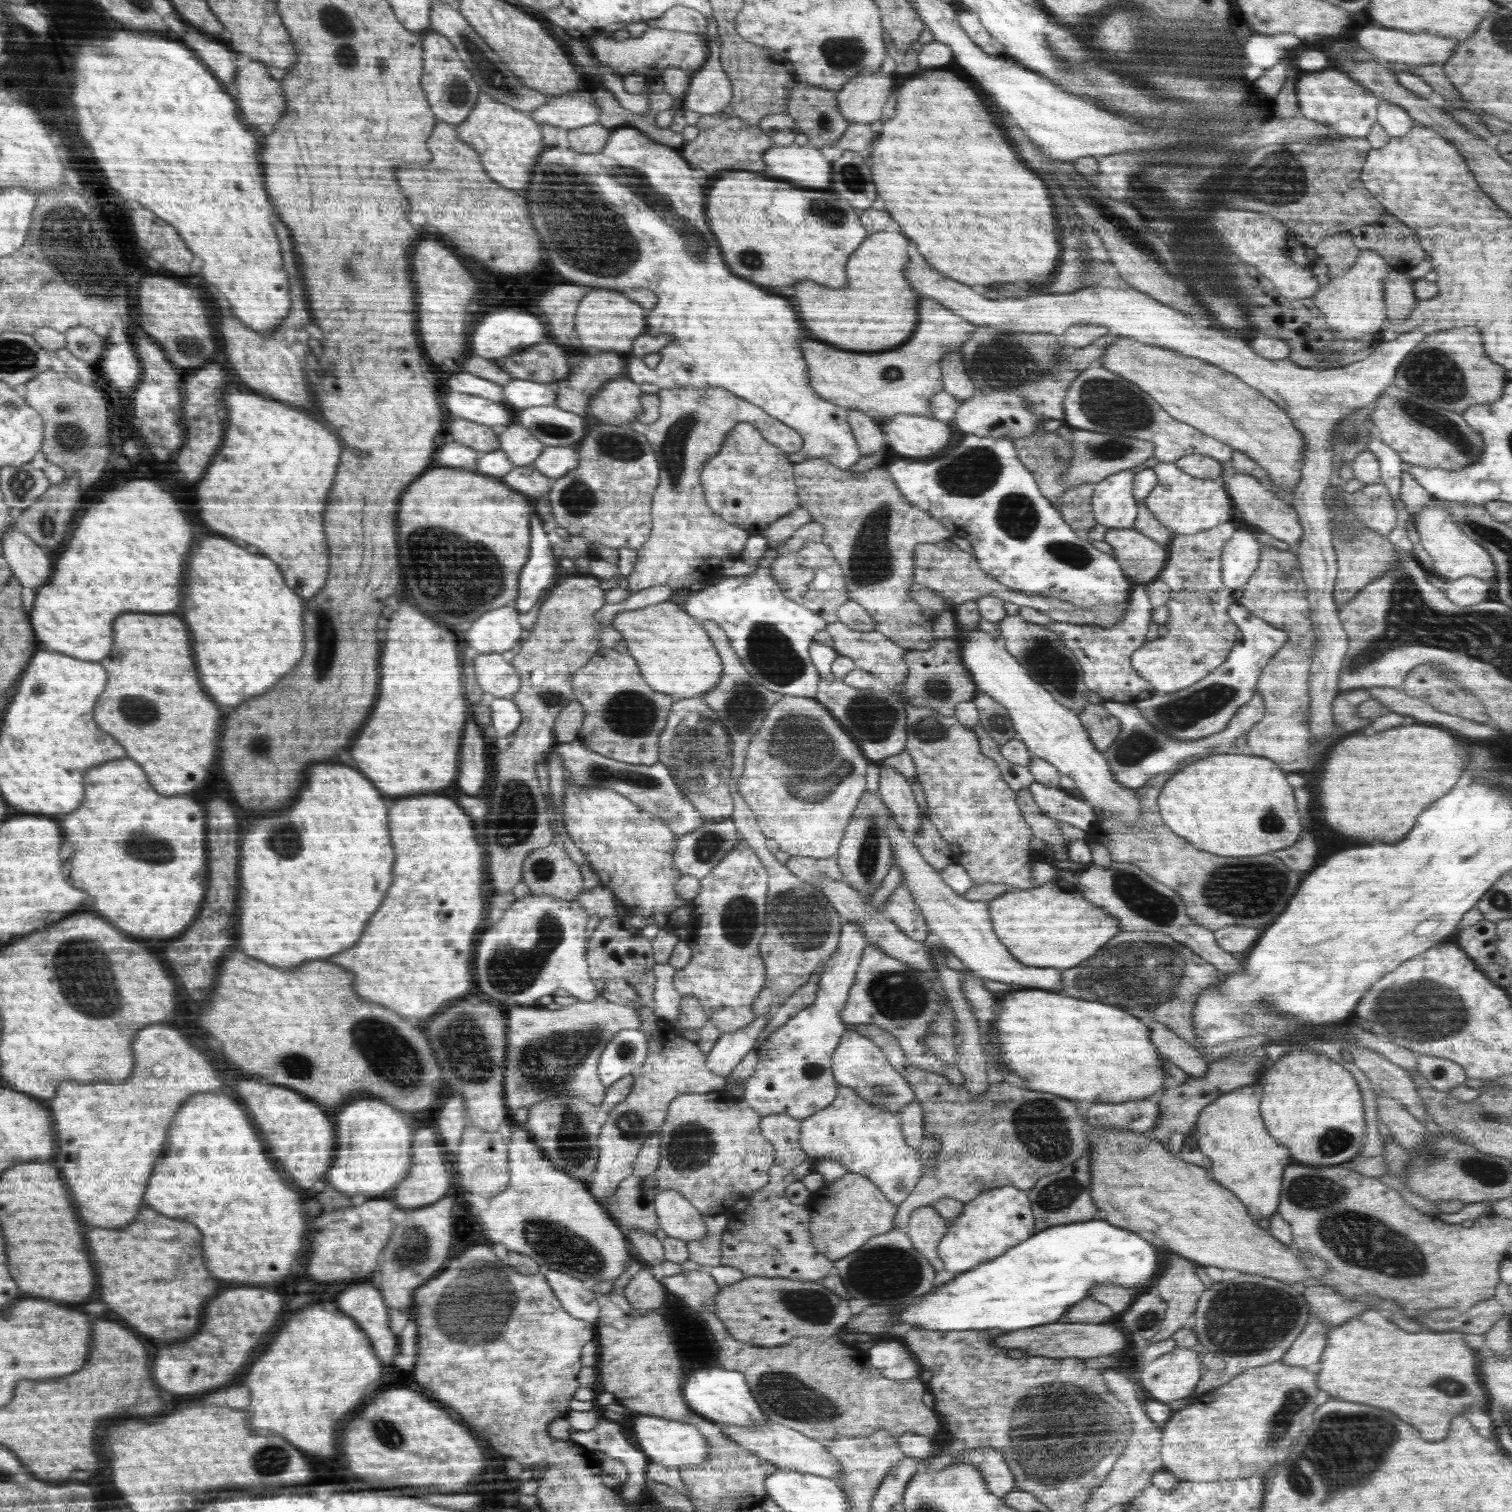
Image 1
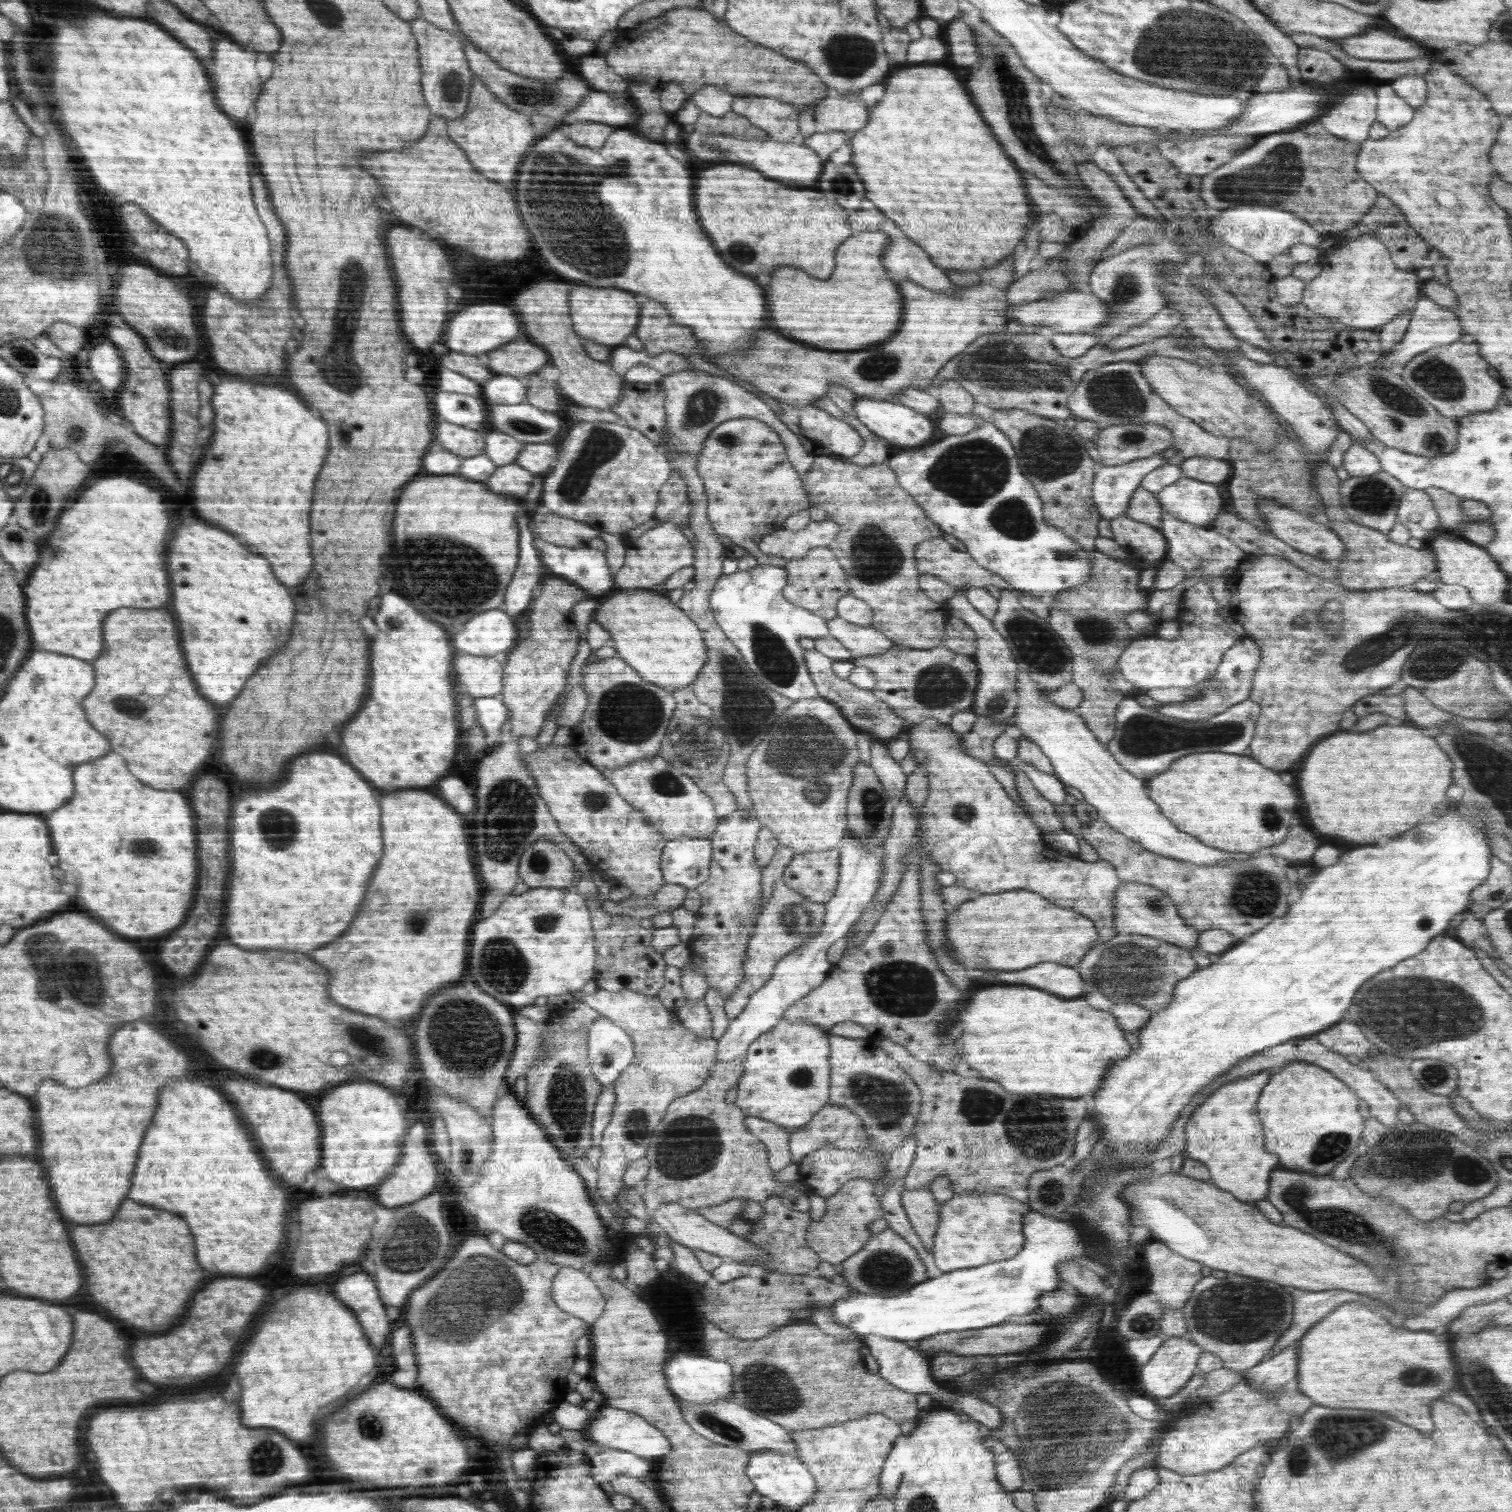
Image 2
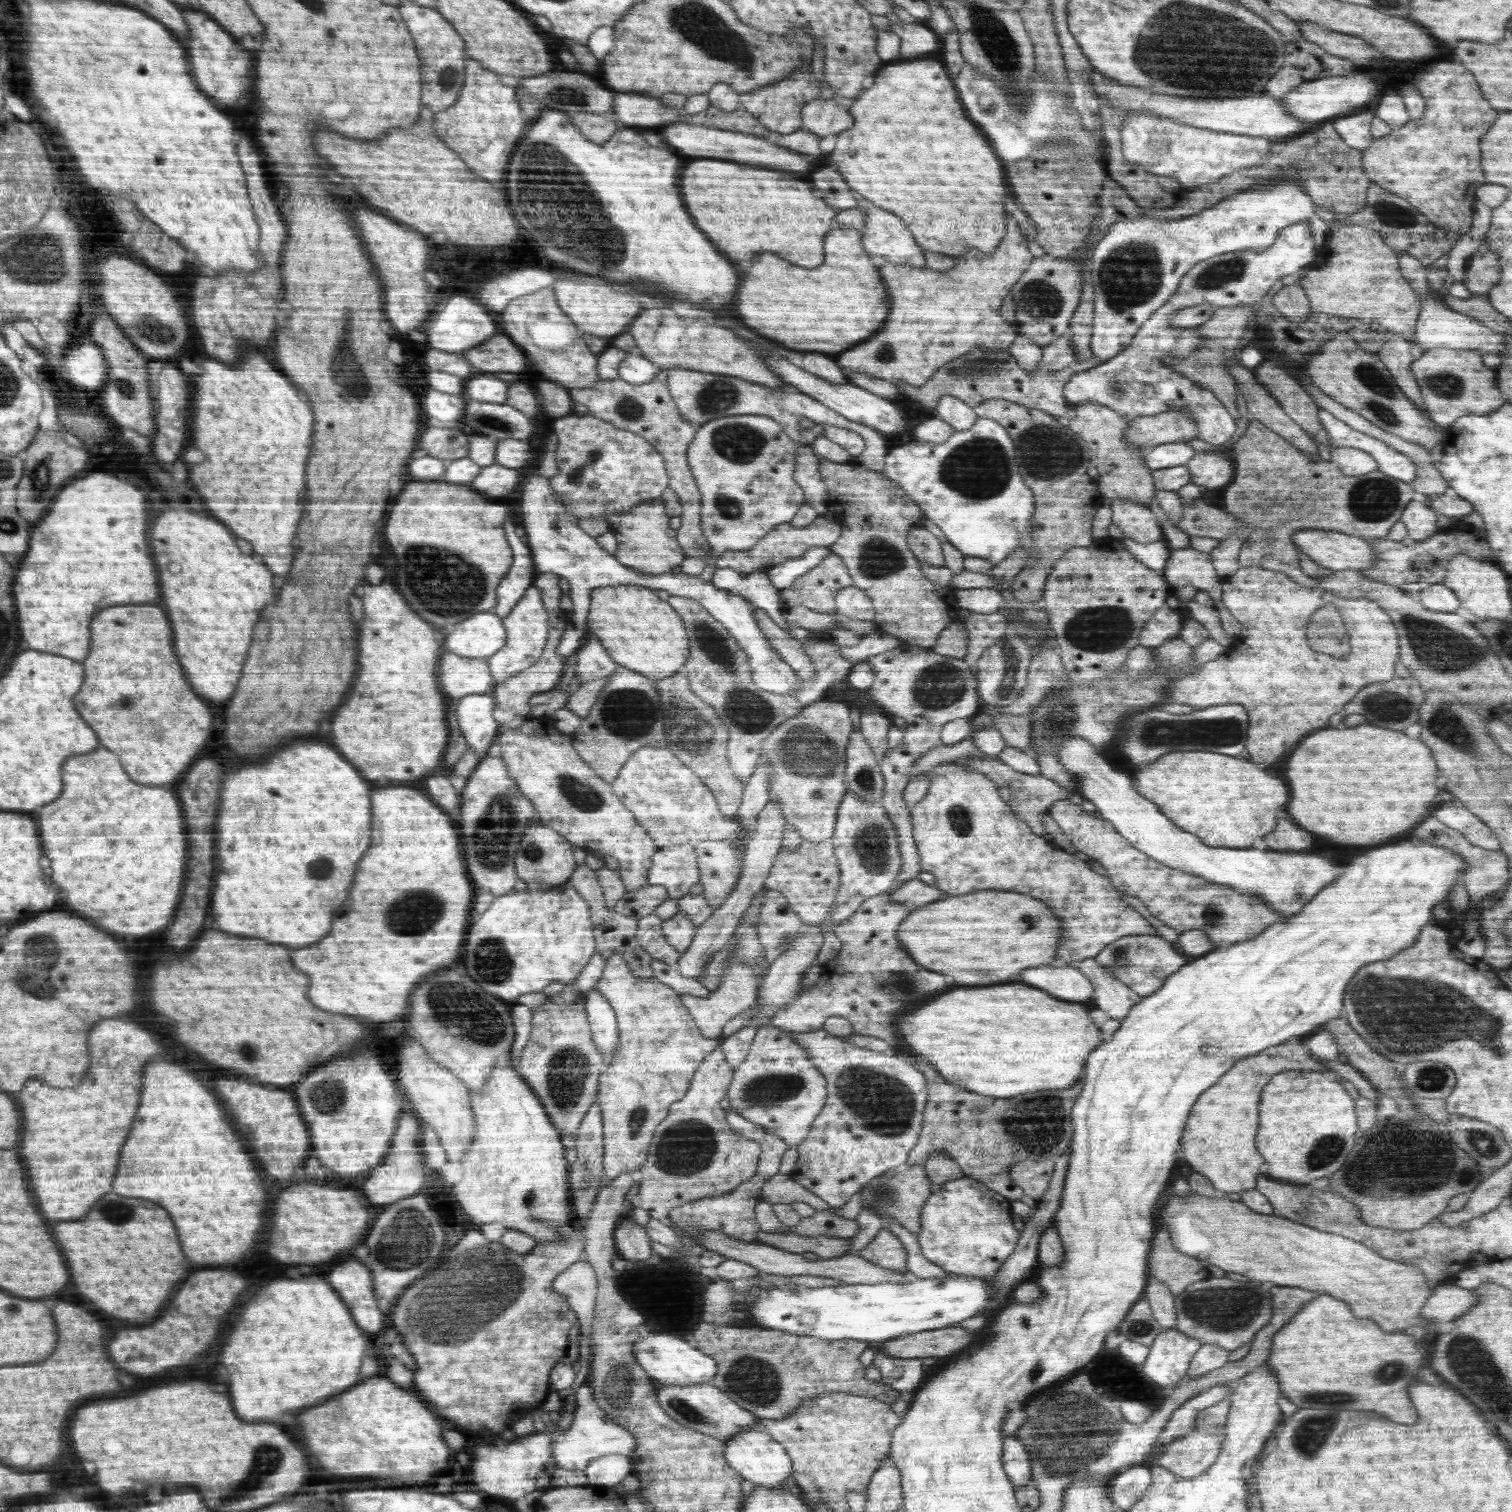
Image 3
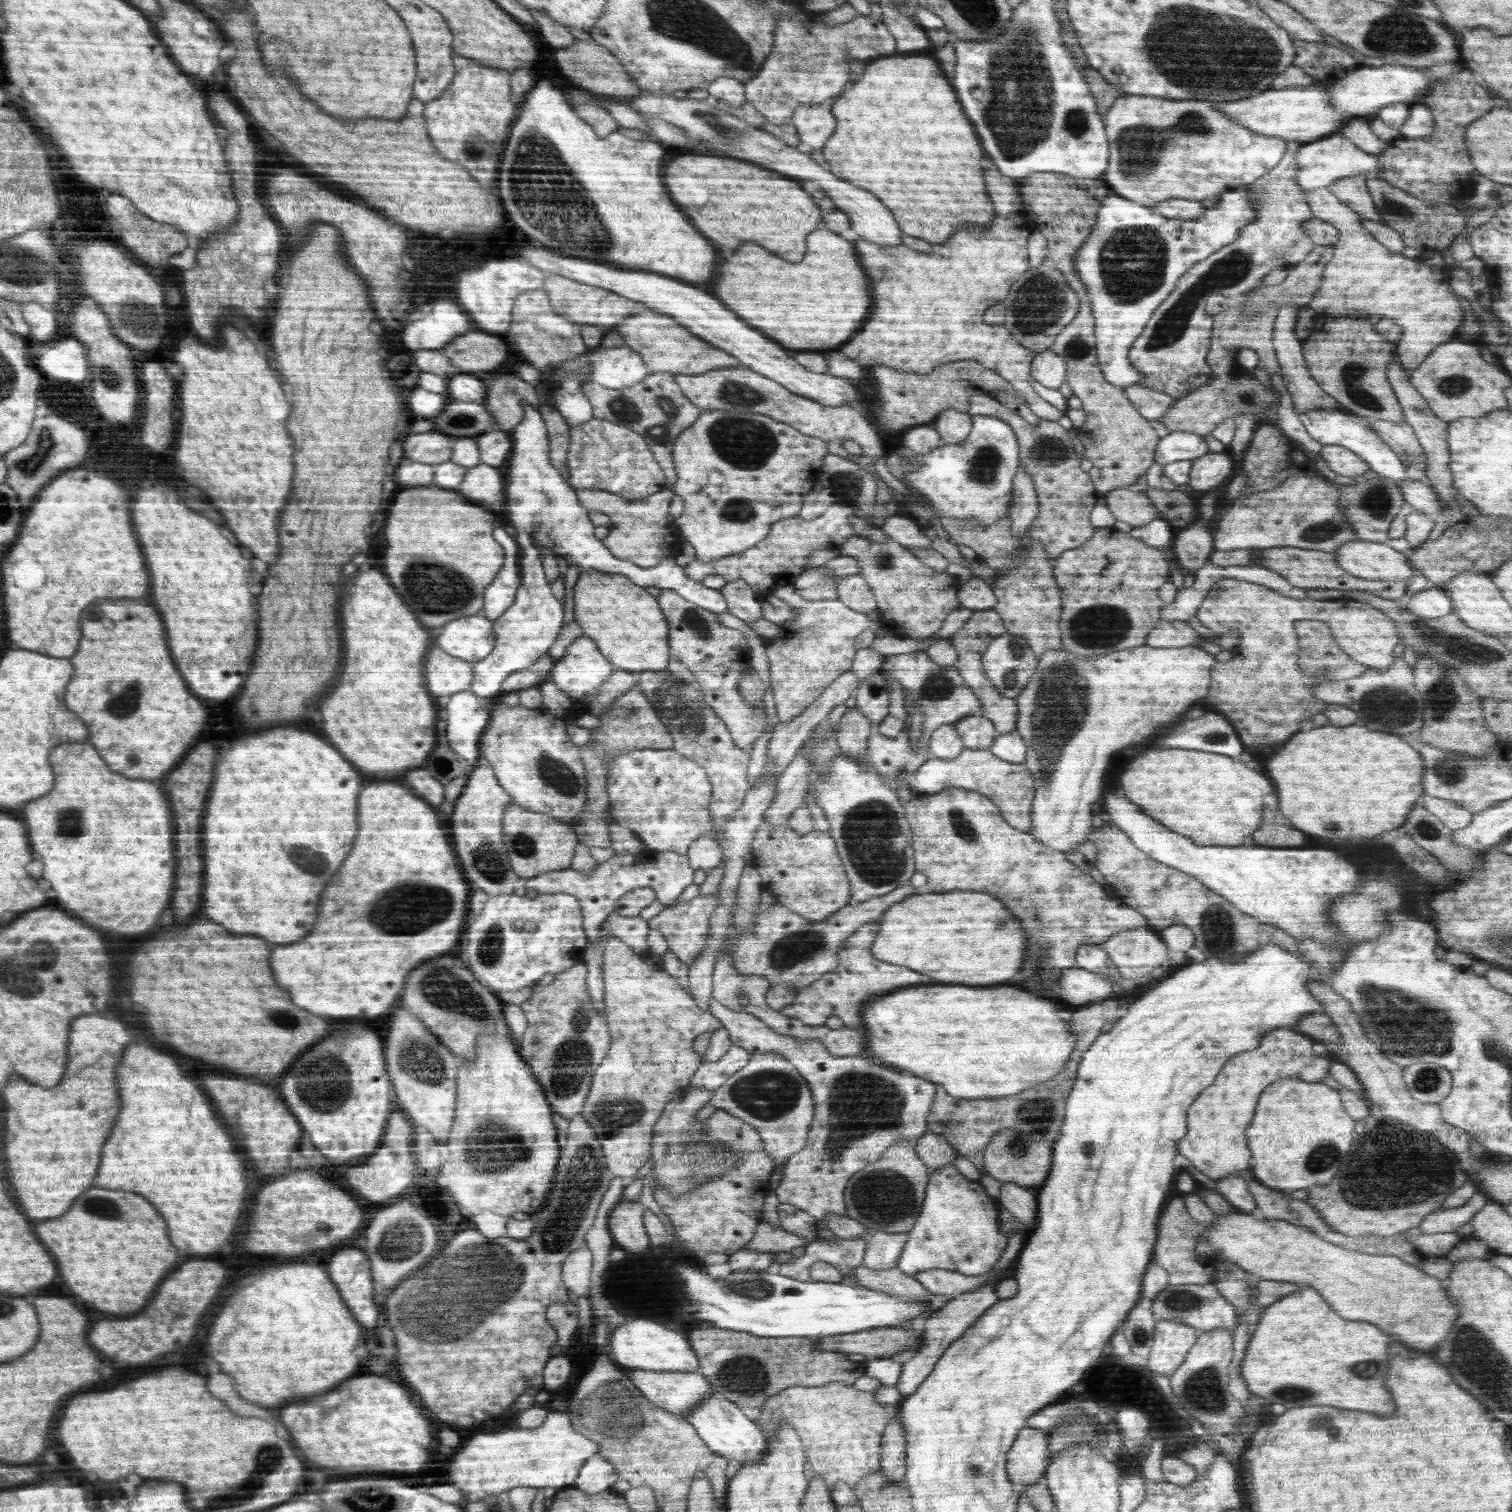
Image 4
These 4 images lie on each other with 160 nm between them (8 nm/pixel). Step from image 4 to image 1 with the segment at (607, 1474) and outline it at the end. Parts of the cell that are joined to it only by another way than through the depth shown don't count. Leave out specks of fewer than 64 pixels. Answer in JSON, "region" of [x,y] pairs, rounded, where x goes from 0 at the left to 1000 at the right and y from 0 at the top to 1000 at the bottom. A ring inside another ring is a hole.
{"region":[[[399,937],[396,939],[393,946],[380,947],[377,952],[388,958],[396,958],[401,963],[410,966],[414,970],[415,975],[418,976],[411,983],[411,991],[414,991],[414,993],[421,993],[423,992],[425,985],[426,985],[426,974],[427,974],[427,970],[430,968],[429,964],[421,956],[421,954],[417,952],[418,948],[416,948],[411,940]]]}

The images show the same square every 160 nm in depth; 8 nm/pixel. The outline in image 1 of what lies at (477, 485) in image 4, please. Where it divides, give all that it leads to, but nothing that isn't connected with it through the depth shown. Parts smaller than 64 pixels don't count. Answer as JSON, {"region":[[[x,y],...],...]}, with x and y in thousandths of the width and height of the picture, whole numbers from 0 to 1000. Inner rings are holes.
{"region":[[[353,306],[340,309],[333,317],[340,324],[352,329],[361,328],[368,319],[367,316],[360,315]]]}

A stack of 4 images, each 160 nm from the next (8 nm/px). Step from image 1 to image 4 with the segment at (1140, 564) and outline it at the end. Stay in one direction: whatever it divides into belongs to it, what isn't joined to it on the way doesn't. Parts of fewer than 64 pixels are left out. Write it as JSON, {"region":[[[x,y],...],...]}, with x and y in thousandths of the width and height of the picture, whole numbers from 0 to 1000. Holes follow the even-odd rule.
{"region":[[[737,323],[731,326],[730,330],[738,344],[750,349],[759,347],[766,341],[761,329],[757,326],[749,325],[748,323]]]}

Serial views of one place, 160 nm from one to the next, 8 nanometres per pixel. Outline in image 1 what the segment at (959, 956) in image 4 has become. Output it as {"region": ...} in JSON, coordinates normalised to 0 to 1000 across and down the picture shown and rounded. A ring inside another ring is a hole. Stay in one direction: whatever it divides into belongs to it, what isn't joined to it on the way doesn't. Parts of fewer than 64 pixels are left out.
{"region":[[[693,583],[687,587],[665,590],[654,596],[653,602],[660,622],[679,639],[709,640],[741,616],[739,607],[720,597],[716,590],[700,583]]]}

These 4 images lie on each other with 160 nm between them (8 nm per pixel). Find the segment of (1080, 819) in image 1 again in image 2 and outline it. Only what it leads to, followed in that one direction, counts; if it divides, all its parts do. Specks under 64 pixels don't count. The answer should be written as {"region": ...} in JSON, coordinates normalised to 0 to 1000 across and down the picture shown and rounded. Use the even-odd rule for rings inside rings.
{"region":[[[671,502],[670,505],[673,507],[675,511],[677,511],[683,519],[688,525],[692,527],[697,532],[703,532],[710,530],[707,528],[707,526],[704,523],[704,519],[696,512],[689,512],[685,507],[679,505],[675,503]]]}

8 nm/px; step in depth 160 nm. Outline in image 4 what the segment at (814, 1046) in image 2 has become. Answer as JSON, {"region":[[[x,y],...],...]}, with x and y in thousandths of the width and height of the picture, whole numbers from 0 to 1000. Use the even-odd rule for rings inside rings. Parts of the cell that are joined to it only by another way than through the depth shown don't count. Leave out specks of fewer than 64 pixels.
{"region":[[[514,696],[497,698],[493,706],[475,719],[466,731],[468,730],[500,745],[505,755],[507,763],[509,763],[515,772],[532,759],[538,738],[536,719],[527,706]]]}

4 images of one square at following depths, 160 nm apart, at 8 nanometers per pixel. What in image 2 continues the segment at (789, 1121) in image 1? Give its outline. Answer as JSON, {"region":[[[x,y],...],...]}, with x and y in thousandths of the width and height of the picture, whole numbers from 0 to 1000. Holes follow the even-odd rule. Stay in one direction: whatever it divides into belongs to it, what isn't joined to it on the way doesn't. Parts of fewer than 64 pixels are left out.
{"region":[[[493,738],[492,741],[495,747],[506,756],[509,771],[512,774],[519,773],[524,769],[522,758],[522,753],[524,750],[519,745],[498,738]]]}

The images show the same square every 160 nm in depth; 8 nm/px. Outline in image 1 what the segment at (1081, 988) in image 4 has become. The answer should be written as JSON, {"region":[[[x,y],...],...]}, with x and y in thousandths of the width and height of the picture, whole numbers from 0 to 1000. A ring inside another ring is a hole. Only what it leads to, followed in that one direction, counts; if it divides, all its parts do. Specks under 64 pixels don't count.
{"region":[[[591,542],[587,546],[588,556],[590,558],[590,567],[597,577],[597,586],[602,589],[610,606],[614,612],[614,616],[622,622],[629,631],[636,638],[651,648],[681,652],[682,654],[697,655],[702,652],[702,641],[677,639],[673,636],[659,619],[653,602],[654,596],[642,596],[631,590],[607,564],[602,552],[593,546]]]}

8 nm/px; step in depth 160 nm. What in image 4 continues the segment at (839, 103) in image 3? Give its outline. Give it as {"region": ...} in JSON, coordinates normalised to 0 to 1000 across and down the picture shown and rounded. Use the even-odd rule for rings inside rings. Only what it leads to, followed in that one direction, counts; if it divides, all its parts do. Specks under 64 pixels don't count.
{"region":[[[550,67],[530,69],[524,78],[531,99],[544,99],[545,94],[552,89],[554,79],[550,75]]]}

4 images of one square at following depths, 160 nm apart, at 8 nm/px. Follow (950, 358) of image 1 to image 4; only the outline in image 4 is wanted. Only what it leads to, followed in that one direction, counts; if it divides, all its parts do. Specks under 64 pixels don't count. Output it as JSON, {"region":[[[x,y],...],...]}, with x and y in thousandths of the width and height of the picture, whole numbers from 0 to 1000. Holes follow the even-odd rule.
{"region":[[[628,270],[619,276],[618,281],[624,294],[635,294],[641,288],[644,275],[638,272]]]}

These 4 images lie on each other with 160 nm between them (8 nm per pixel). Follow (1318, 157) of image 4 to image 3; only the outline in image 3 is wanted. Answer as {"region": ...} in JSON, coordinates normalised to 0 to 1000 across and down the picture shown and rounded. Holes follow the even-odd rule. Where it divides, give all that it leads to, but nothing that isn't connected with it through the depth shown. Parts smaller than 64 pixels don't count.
{"region":[[[848,120],[823,125],[807,135],[796,139],[794,142],[777,146],[767,146],[763,144],[751,143],[734,149],[731,157],[724,164],[722,171],[722,188],[724,196],[722,232],[723,235],[733,239],[741,233],[754,218],[754,216],[777,194],[782,184],[792,175],[810,167],[819,165],[835,167],[841,163],[851,149],[865,146],[870,164],[878,161],[880,153],[879,149],[868,140],[868,132],[857,120]]]}

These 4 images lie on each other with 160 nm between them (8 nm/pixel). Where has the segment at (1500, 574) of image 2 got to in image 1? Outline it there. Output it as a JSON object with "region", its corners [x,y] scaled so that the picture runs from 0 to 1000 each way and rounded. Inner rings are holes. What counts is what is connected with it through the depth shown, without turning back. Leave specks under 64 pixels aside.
{"region":[[[948,331],[942,335],[940,339],[935,345],[936,350],[939,355],[938,359],[945,366],[945,369],[947,370],[948,378],[956,384],[963,384],[968,381],[976,381],[984,386],[988,386],[989,376],[985,366],[981,364],[981,360],[972,357],[964,348],[964,346],[961,345],[960,341],[952,331]]]}

